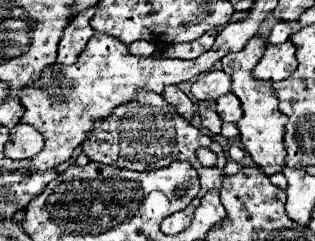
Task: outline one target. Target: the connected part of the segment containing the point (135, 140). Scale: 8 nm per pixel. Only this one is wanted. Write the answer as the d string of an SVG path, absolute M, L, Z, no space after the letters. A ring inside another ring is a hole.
M138 89L132 101L118 105L106 119L94 121L88 137L82 143L82 151L90 157L90 161L132 171L162 169L162 165L170 165L172 161L188 161L198 171L198 177L202 181L200 195L212 189L220 189L220 175L224 175L226 163L224 149L210 135L192 127L184 117L176 113L176 109L168 101L164 101L162 95L144 89ZM200 145L210 145L210 151L216 153L218 161L214 167L204 167L196 159L196 151Z

